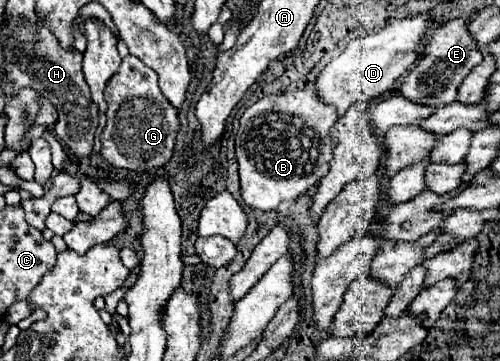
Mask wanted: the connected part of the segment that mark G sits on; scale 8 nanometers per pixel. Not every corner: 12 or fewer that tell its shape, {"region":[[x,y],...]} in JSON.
{"region":[[127,56],[107,84],[101,156],[149,172],[171,162],[177,110]]}

